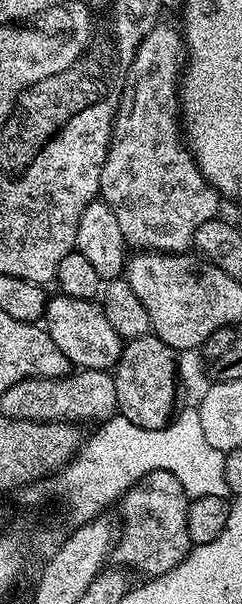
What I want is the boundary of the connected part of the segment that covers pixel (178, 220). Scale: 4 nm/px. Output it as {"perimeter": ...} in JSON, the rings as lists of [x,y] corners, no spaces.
{"perimeter":[[[160,22],[155,25],[153,30],[149,30],[149,34],[145,34],[145,38],[141,42],[141,46],[137,48],[137,54],[133,58],[133,66],[129,66],[129,74],[127,81],[123,87],[123,93],[119,99],[119,109],[115,115],[115,125],[111,131],[111,145],[107,151],[105,158],[105,166],[101,170],[101,186],[99,187],[99,196],[109,206],[109,210],[113,210],[113,214],[117,218],[117,223],[121,226],[121,234],[128,245],[135,250],[146,250],[148,252],[182,252],[186,253],[192,247],[195,239],[195,231],[206,220],[214,220],[220,215],[219,203],[221,197],[215,191],[212,184],[208,184],[203,177],[203,172],[199,168],[199,164],[195,161],[191,154],[191,149],[185,143],[184,133],[181,131],[181,105],[179,103],[179,85],[181,83],[181,73],[185,67],[187,58],[187,50],[185,41],[178,27],[170,28],[166,22]]]}

